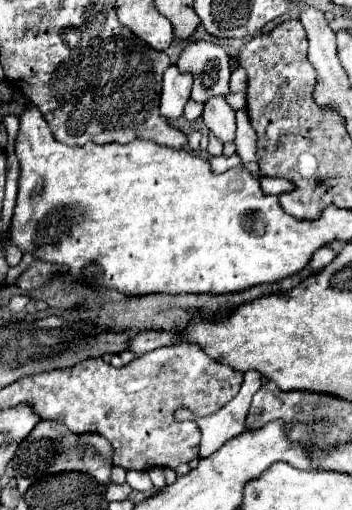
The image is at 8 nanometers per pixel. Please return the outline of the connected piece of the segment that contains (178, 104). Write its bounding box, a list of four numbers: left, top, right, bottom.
[160,66,192,122]

